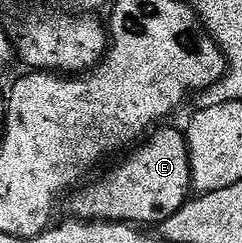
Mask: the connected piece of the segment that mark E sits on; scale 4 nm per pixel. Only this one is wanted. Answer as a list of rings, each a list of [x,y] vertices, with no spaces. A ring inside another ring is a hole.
[[[158,126],[129,153],[119,168],[99,180],[91,179],[69,193],[70,216],[83,222],[125,222],[131,226],[162,224],[191,195],[190,151],[183,129]]]

